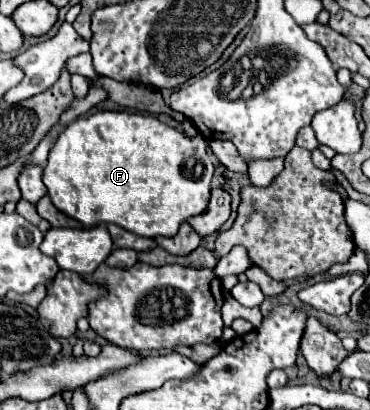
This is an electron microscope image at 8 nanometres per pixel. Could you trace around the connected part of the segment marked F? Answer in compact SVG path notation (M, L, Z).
M98 111L90 117L80 117L76 119L74 123L70 123L58 137L58 141L54 143L54 147L50 149L50 155L48 155L48 163L44 167L44 185L48 189L48 195L54 203L56 209L60 209L64 215L80 221L82 225L86 227L92 227L92 225L108 225L108 223L114 223L122 229L128 229L130 233L136 233L140 237L158 237L158 235L166 235L166 237L172 237L178 227L194 217L194 215L200 215L204 213L206 205L208 205L208 199L210 199L210 179L212 179L212 173L214 173L214 165L212 161L208 159L206 155L206 149L202 147L202 143L198 143L196 139L192 141L190 137L186 137L180 129L174 129L174 127L168 127L166 123L158 121L156 117L152 115L142 115L142 113L128 113L128 111Z

